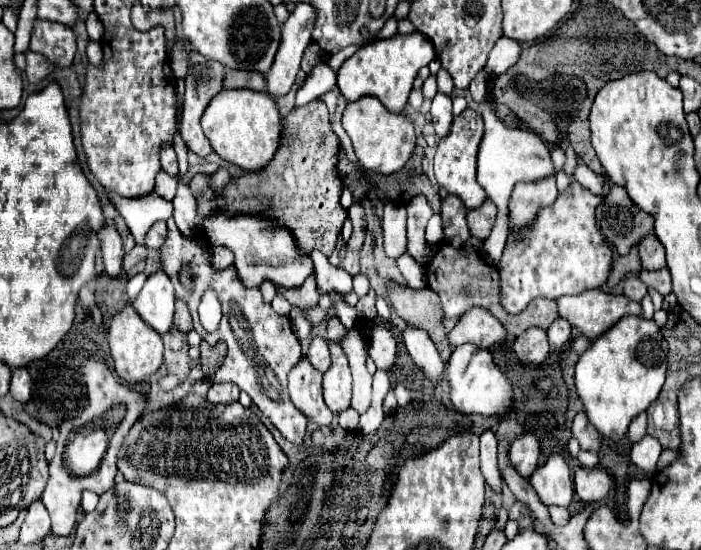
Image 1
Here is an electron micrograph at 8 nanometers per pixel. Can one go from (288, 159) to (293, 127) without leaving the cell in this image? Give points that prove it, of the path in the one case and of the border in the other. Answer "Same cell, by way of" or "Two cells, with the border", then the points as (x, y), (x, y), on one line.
Same cell, by way of (296, 146)

